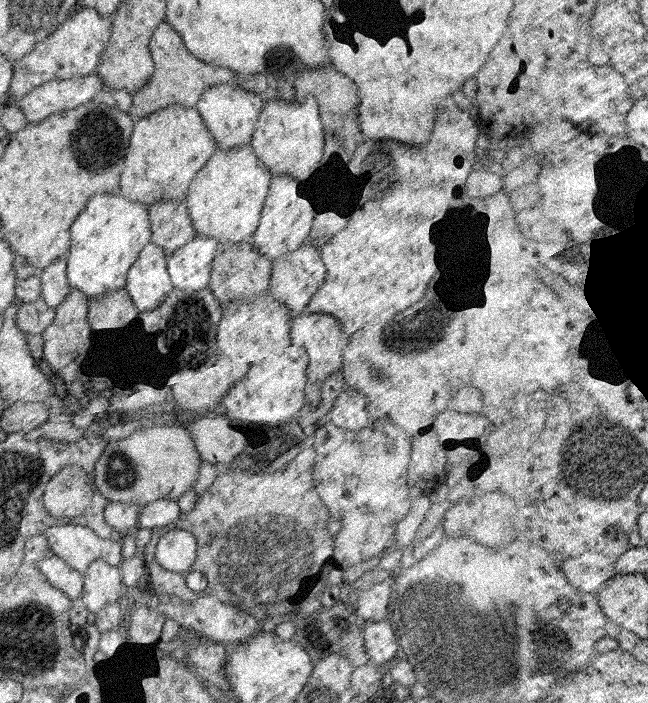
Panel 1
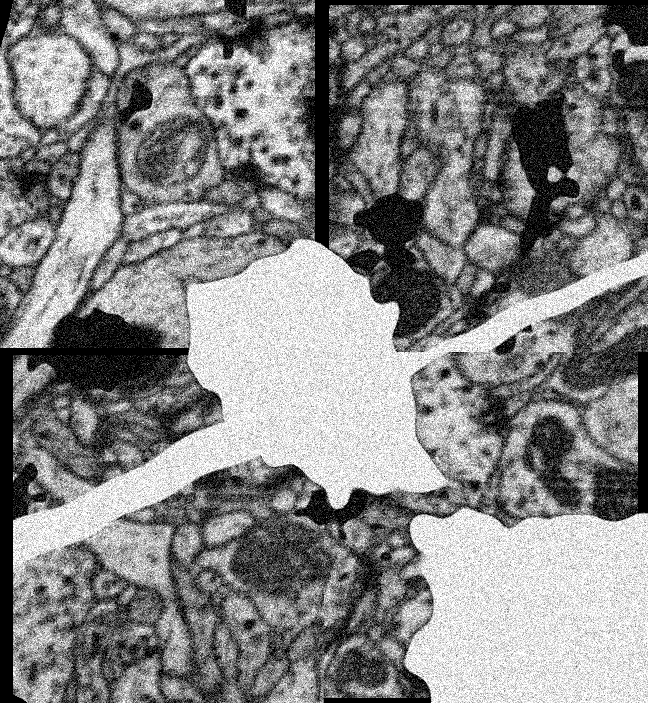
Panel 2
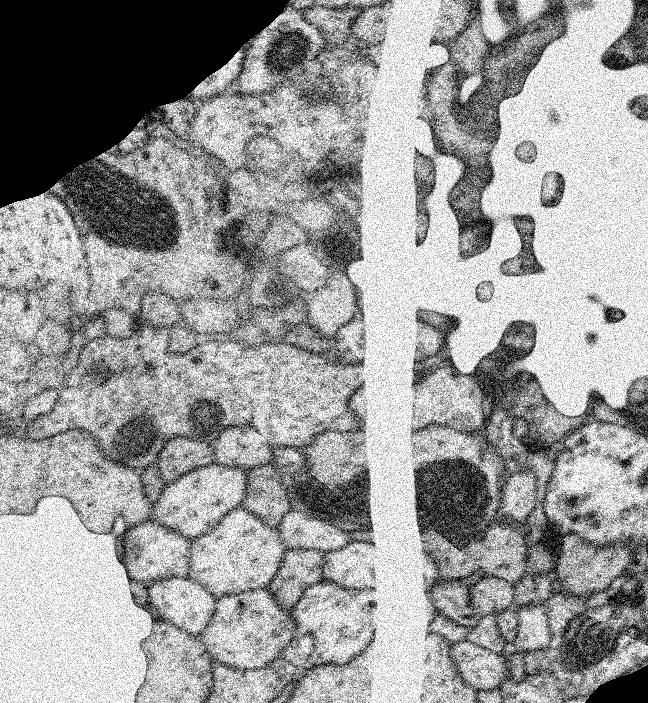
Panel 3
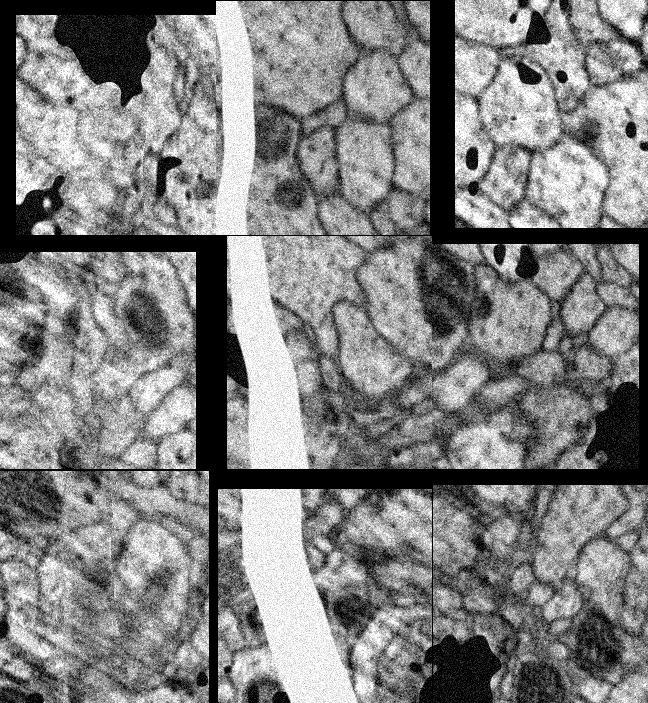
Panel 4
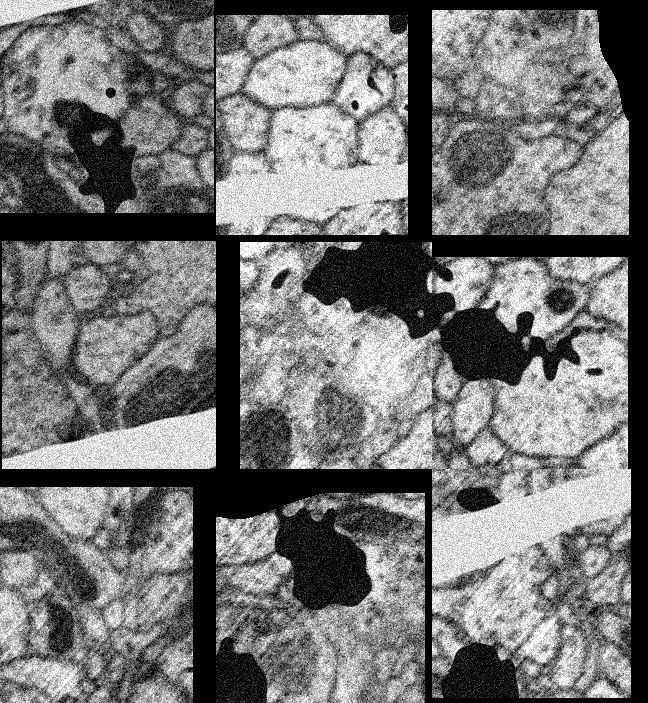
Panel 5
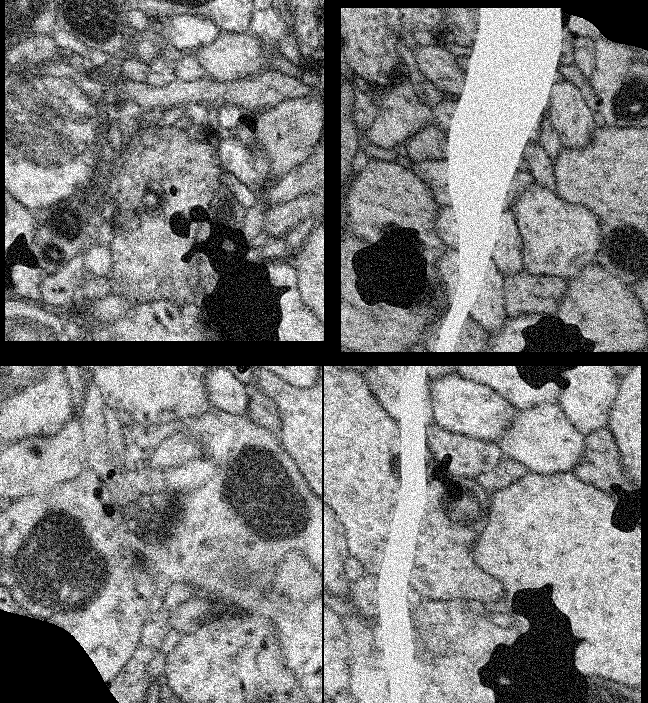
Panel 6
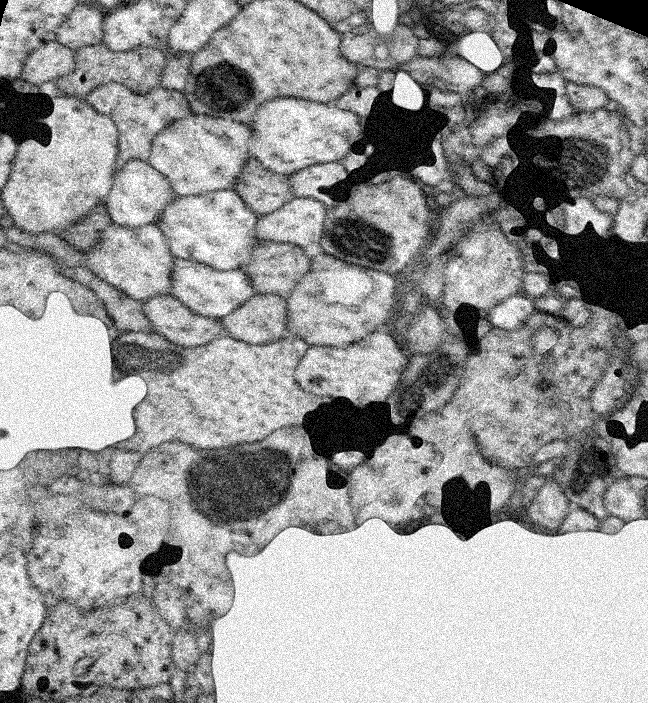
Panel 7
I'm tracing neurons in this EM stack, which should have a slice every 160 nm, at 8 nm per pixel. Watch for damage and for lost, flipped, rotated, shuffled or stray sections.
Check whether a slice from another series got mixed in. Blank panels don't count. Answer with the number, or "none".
2

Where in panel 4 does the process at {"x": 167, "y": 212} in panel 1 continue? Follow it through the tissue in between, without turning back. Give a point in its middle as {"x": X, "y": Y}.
{"x": 507, "y": 184}

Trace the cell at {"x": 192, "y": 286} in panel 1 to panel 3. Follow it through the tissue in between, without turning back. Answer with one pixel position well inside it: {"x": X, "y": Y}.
{"x": 299, "y": 532}

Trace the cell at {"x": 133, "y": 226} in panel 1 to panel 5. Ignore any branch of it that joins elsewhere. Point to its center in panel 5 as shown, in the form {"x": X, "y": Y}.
{"x": 525, "y": 306}

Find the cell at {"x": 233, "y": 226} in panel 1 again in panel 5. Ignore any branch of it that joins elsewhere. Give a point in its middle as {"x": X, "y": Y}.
{"x": 308, "y": 147}

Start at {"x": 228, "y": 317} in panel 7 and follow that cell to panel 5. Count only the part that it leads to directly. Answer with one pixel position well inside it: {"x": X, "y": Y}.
{"x": 224, "y": 75}

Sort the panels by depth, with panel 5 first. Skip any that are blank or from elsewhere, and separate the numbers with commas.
5, 3, 4, 6, 7, 1

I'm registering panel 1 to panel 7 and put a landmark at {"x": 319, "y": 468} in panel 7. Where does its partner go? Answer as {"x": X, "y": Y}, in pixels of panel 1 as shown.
{"x": 375, "y": 379}

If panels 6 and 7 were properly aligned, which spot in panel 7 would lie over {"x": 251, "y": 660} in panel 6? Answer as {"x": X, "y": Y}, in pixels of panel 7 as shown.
{"x": 118, "y": 599}

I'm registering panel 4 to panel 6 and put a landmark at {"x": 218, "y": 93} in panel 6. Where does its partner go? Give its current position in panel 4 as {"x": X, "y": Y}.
{"x": 518, "y": 550}

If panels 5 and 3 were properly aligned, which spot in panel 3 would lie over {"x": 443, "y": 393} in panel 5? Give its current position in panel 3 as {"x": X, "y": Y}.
{"x": 474, "y": 632}

